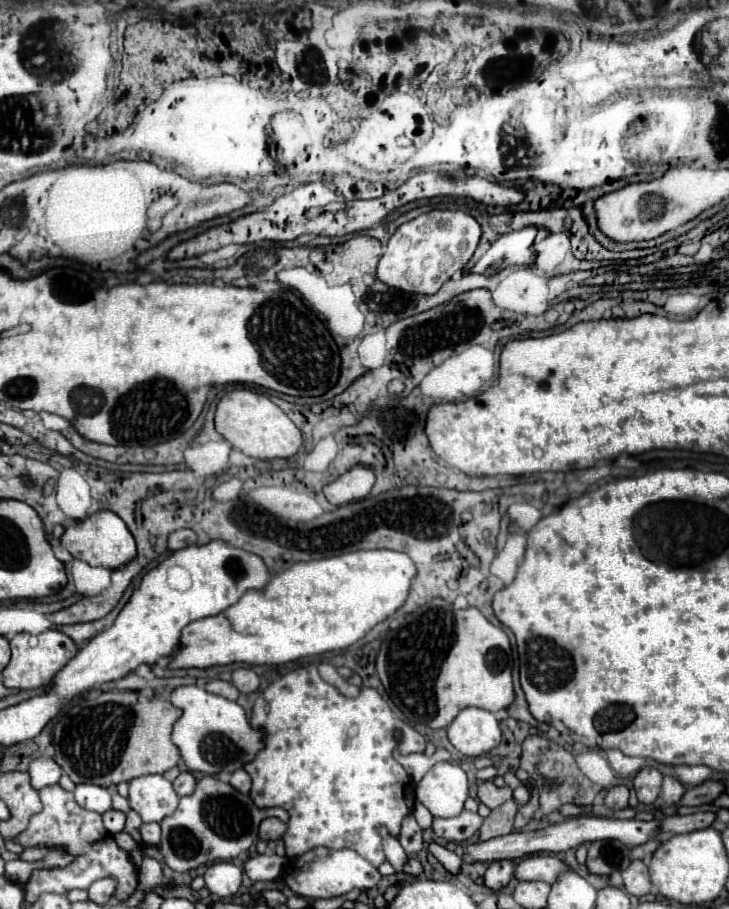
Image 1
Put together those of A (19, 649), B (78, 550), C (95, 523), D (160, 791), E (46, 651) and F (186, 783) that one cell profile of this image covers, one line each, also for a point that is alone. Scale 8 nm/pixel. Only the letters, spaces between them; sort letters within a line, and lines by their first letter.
A E
B C
D
F

